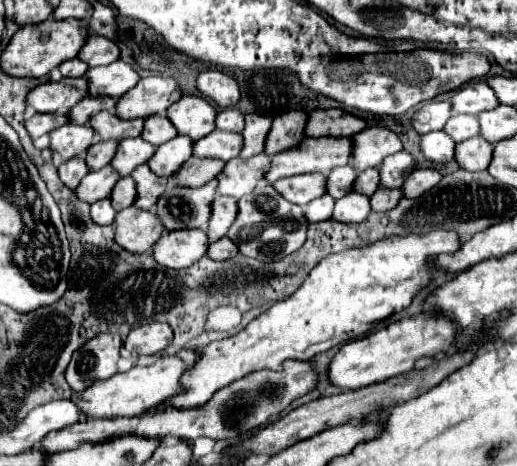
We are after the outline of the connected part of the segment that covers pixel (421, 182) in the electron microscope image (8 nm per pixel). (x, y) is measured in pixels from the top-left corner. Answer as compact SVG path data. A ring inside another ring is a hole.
M416 168L408 180L404 182L402 190L404 190L404 196L408 198L418 198L422 196L424 192L432 190L438 182L442 180L442 174L436 170L436 168Z

